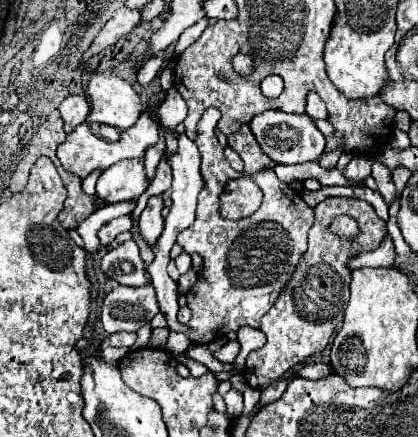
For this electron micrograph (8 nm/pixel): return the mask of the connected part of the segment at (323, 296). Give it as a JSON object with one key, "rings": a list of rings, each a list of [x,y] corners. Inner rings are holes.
{"rings":[[[330,197],[314,207],[314,224],[308,233],[308,251],[296,267],[292,281],[282,289],[272,309],[262,317],[260,329],[266,333],[266,345],[250,351],[244,367],[244,377],[250,387],[264,389],[272,381],[278,381],[294,365],[308,361],[314,353],[320,353],[330,343],[330,337],[342,327],[344,309],[350,297],[350,259],[360,253],[372,251],[386,235],[386,221],[382,221],[374,207],[354,197]],[[336,215],[350,215],[358,221],[360,235],[354,241],[334,237],[328,231],[330,221]]]}

